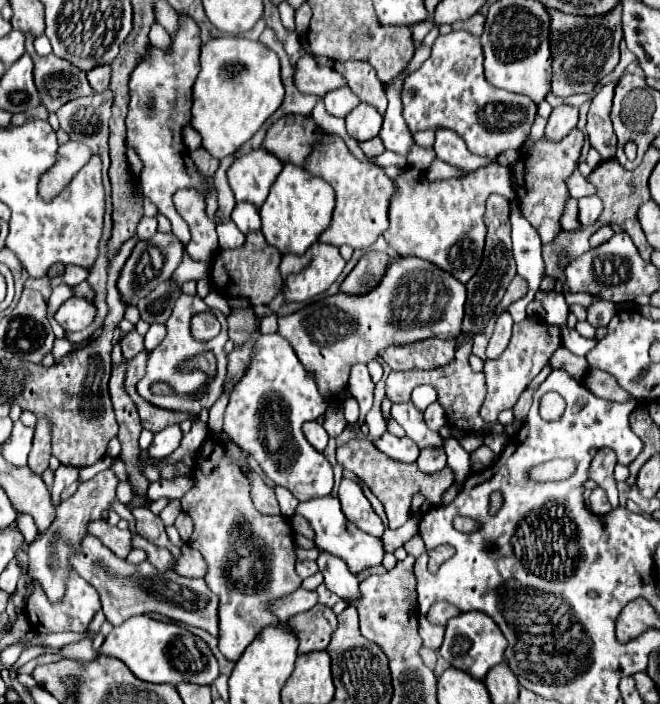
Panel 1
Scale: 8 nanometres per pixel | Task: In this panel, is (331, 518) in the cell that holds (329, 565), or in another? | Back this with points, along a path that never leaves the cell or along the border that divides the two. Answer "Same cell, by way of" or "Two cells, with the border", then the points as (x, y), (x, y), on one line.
Two cells, with the border (321, 552), (325, 551), (342, 558), (342, 561), (345, 561), (349, 567), (350, 573), (356, 576)

